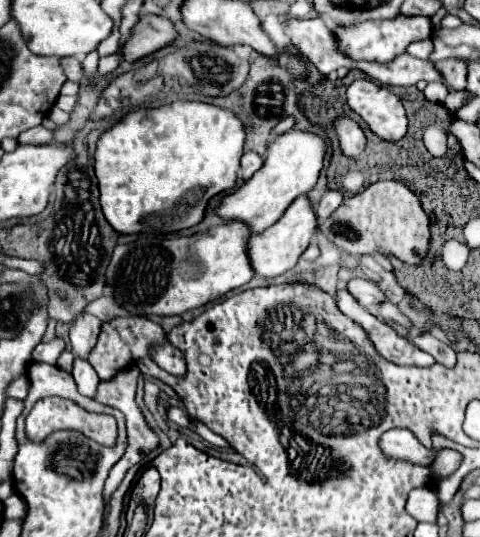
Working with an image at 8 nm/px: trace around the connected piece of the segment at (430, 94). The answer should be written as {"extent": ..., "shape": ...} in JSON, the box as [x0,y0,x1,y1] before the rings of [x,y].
{"extent":[423,82,449,104],"shape":[[[431,82],[431,84],[427,84],[427,88],[423,90],[425,100],[431,100],[431,102],[435,102],[435,104],[443,104],[443,100],[447,98],[447,94],[449,94],[449,90],[445,88],[443,82]]]}

